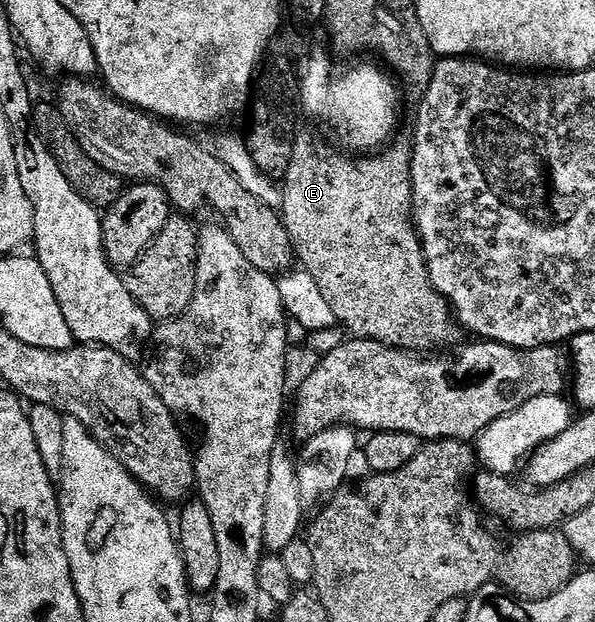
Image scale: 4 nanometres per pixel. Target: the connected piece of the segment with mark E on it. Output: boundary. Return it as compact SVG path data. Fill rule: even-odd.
M296 136L291 147L287 173L281 179L283 192L281 216L283 226L287 228L287 234L291 237L294 256L297 261L300 261L298 264L305 267L306 271L311 273L313 279L316 280L321 294L333 309L336 322L347 333L351 332L348 334L359 339L376 341L394 349L406 349L408 353L423 355L431 351L427 349L435 349L438 345L453 344L458 339L459 333L461 334L461 326L453 316L453 310L448 301L431 287L431 280L427 274L427 261L423 258L423 244L419 241L419 234L415 231L411 208L411 145L407 143L405 145L395 144L388 144L386 148L374 155L342 155L343 157L338 157L331 149L318 149L313 138Z

